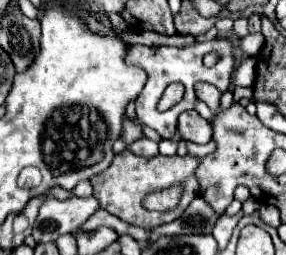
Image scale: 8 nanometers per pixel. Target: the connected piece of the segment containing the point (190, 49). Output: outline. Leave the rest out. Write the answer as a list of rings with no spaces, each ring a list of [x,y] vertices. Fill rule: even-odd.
[[[216,37],[216,39],[210,39],[210,41],[196,41],[192,45],[186,45],[186,47],[144,47],[144,45],[132,45],[130,47],[130,53],[128,53],[128,59],[130,63],[134,65],[140,65],[142,69],[146,69],[148,73],[148,81],[140,93],[140,97],[136,99],[136,113],[138,113],[138,119],[152,127],[162,139],[172,139],[176,135],[176,125],[178,125],[178,115],[182,111],[190,111],[194,109],[194,103],[196,103],[196,95],[194,95],[194,85],[198,81],[208,81],[215,85],[222,93],[226,93],[230,89],[230,83],[232,83],[232,73],[234,73],[234,67],[236,67],[236,61],[234,61],[234,49],[232,49],[232,41],[228,37]],[[208,51],[218,51],[220,53],[220,61],[218,65],[214,67],[204,67],[202,65],[202,57],[204,53]],[[174,81],[180,81],[186,91],[184,91],[184,99],[174,105],[172,109],[160,113],[156,111],[156,103],[160,101],[162,93],[164,93],[164,87],[174,83]]]

